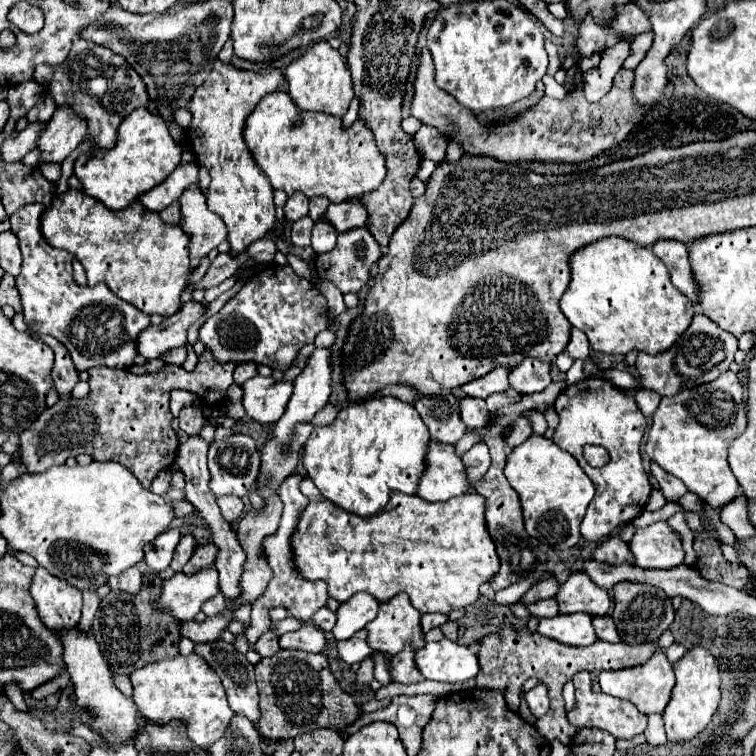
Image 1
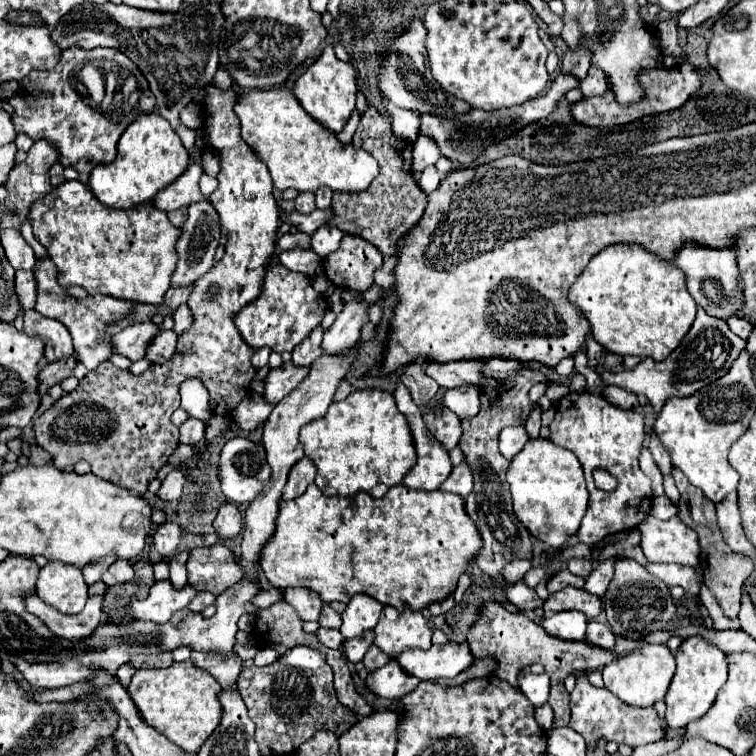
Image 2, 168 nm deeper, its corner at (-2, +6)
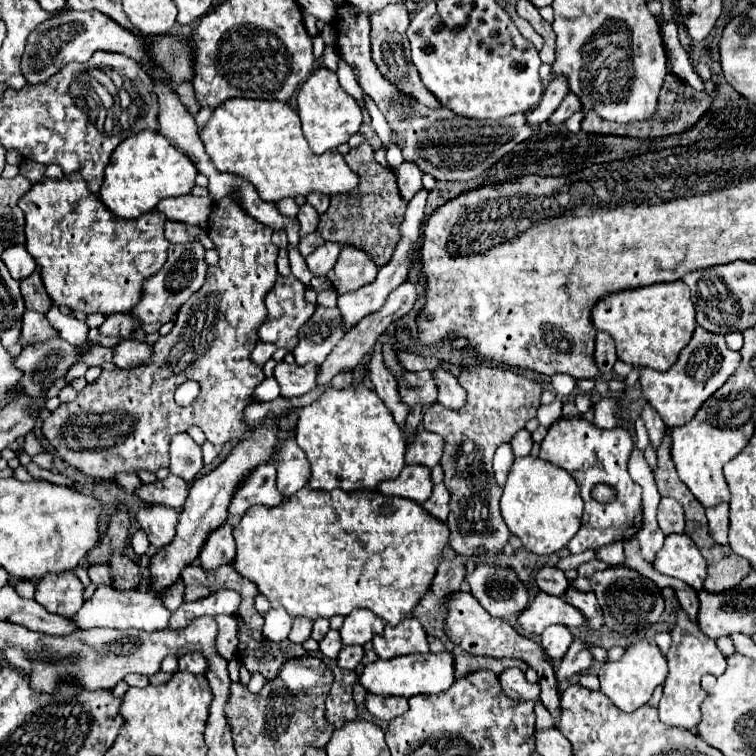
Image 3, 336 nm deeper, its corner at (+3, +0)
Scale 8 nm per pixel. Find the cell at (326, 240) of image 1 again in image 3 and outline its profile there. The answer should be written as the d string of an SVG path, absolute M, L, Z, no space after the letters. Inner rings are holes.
M325 242L319 248L315 248L305 258L311 274L313 276L325 276L333 268L333 264L335 264L335 260L339 256L339 250L341 250L341 244L337 244L337 242Z

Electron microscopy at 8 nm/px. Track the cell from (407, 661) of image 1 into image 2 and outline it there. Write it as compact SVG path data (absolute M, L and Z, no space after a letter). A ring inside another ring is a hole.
M394 660L370 672L366 678L366 688L372 694L388 700L398 700L408 692L412 692L416 686L418 686L418 678L406 678L406 674L402 674L402 670L394 666Z

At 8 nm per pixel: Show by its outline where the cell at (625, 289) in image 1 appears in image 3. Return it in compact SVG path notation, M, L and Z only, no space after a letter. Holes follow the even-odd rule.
M683 280L669 284L651 284L603 296L591 310L593 326L607 332L615 340L617 358L633 366L649 366L653 370L669 370L679 352L689 344L697 326L695 308L689 286Z

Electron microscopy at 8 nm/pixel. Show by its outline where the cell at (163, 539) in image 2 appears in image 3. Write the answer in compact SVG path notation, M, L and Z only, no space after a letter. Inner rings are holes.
M149 506L139 510L137 514L139 526L145 530L149 542L153 548L161 550L165 548L173 536L175 536L175 526L177 526L177 510L169 506Z

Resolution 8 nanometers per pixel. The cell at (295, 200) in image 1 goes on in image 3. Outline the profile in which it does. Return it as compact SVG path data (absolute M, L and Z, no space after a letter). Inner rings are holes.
M307 202L299 208L299 214L297 214L297 220L299 220L299 226L301 226L301 236L305 236L305 234L311 234L311 232L315 232L315 228L317 228L317 222L319 222L319 214L315 212L315 208L313 206L309 206Z

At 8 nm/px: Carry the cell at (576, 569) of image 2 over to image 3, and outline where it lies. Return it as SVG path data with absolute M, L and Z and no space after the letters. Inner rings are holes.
M545 566L545 568L541 568L539 574L537 574L537 584L539 584L539 588L541 588L543 592L561 596L561 594L567 590L569 580L565 578L565 572L563 572L563 570Z

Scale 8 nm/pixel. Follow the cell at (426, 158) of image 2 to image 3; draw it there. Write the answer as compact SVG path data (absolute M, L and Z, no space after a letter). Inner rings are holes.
M403 162L397 170L395 170L395 176L397 176L397 186L399 186L399 192L405 200L411 200L415 196L415 192L419 192L423 188L423 172L421 168L417 168L417 164L413 162Z

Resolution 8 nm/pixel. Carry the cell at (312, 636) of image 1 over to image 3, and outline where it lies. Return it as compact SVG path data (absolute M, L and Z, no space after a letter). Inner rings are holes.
M329 630L327 634L325 634L325 638L319 642L319 650L325 654L325 656L329 656L329 658L335 658L337 654L339 654L339 650L343 648L343 644L341 644L341 636L339 636L339 630Z

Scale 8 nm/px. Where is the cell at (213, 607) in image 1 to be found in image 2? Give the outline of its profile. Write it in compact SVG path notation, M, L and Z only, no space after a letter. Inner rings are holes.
M198 592L196 594L196 598L190 602L190 610L192 612L202 612L206 606L210 606L210 604L214 604L214 600L216 600L216 596L214 594L210 594L210 592Z

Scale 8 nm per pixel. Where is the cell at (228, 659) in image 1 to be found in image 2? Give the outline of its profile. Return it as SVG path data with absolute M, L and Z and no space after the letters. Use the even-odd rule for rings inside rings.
M192 652L190 660L192 660L192 664L196 668L208 670L220 682L220 686L232 686L232 684L236 684L238 674L242 672L242 660L236 654L222 658L222 654Z

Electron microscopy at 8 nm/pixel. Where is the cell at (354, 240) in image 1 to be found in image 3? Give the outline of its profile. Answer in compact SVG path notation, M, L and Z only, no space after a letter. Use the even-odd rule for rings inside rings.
M343 246L339 252L339 260L331 268L327 278L331 280L337 294L345 294L363 288L365 284L373 282L375 276L377 266L363 250L355 246Z

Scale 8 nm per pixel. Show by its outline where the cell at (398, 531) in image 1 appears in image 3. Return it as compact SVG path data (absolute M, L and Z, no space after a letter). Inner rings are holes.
M303 488L297 494L293 494L289 500L285 500L279 506L273 508L251 508L241 522L233 528L233 536L237 542L237 556L235 556L235 570L245 576L247 580L253 580L259 588L259 592L263 596L267 596L267 600L271 602L273 608L283 606L287 608L287 612L295 618L295 616L307 616L307 618L331 618L335 614L347 616L351 610L355 608L367 608L371 612L375 612L379 618L383 618L385 622L397 626L407 614L413 612L413 608L419 604L419 600L429 592L431 582L437 574L437 566L441 564L441 550L445 550L449 546L449 528L445 522L437 522L429 516L429 512L425 512L425 508L409 498L397 498L397 496L385 496L381 492L369 492L369 490L357 490L357 492L343 492L343 490L311 490L311 488Z

